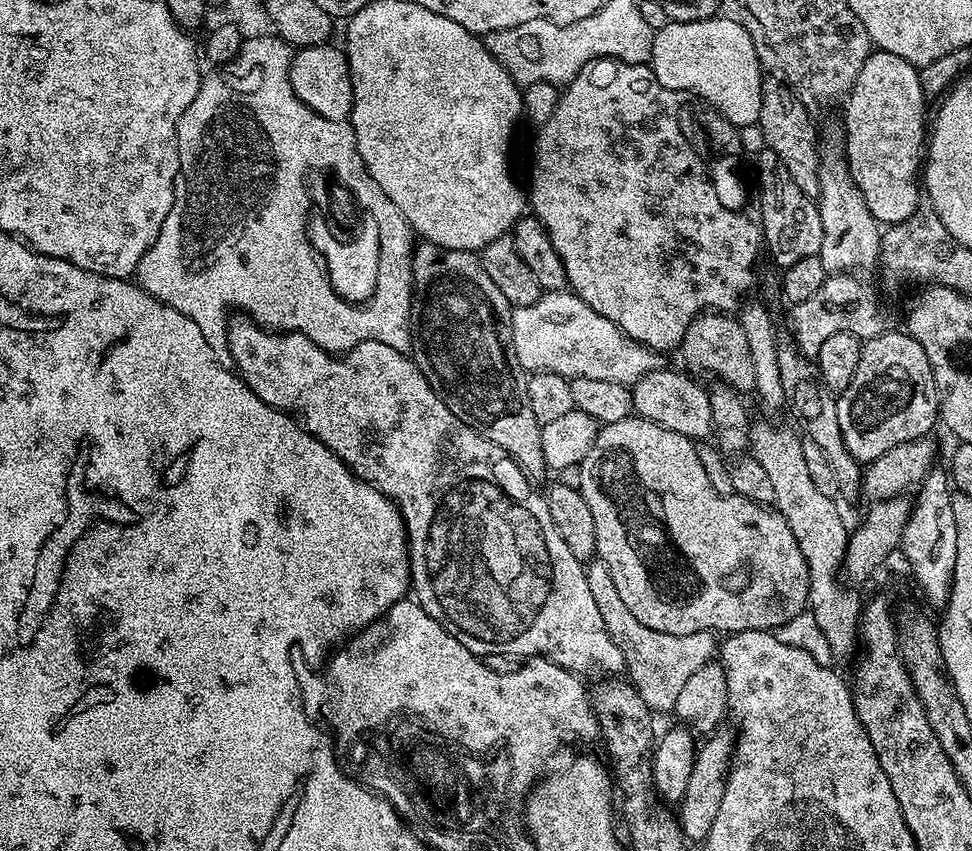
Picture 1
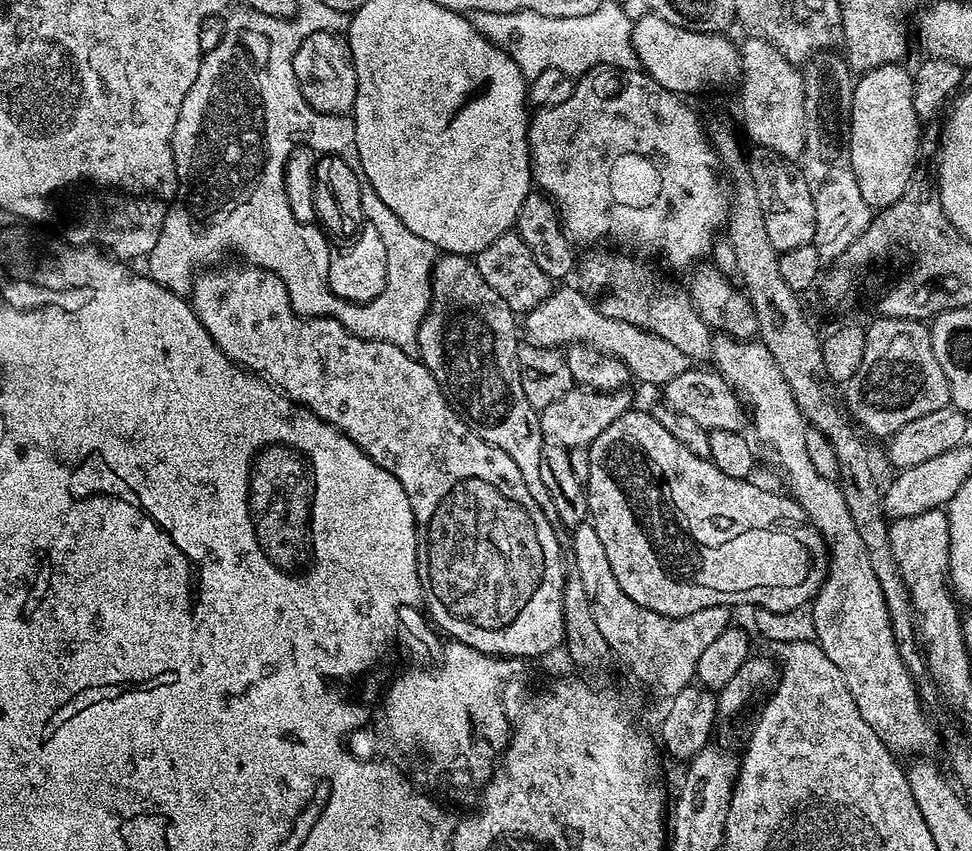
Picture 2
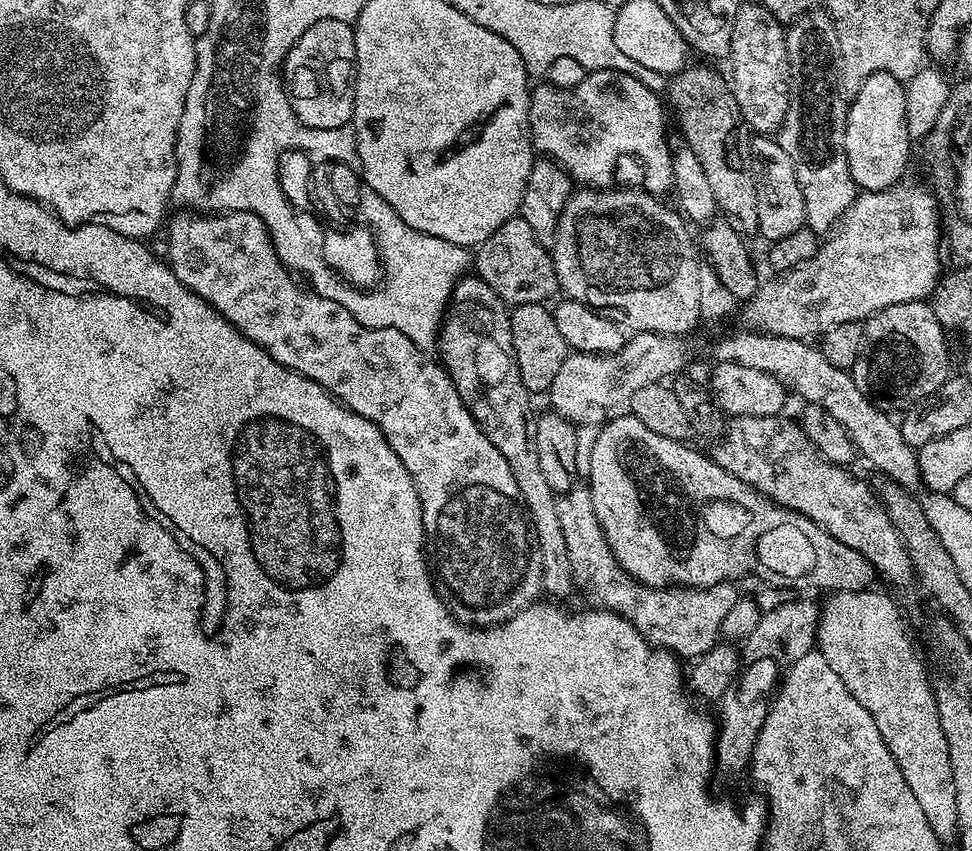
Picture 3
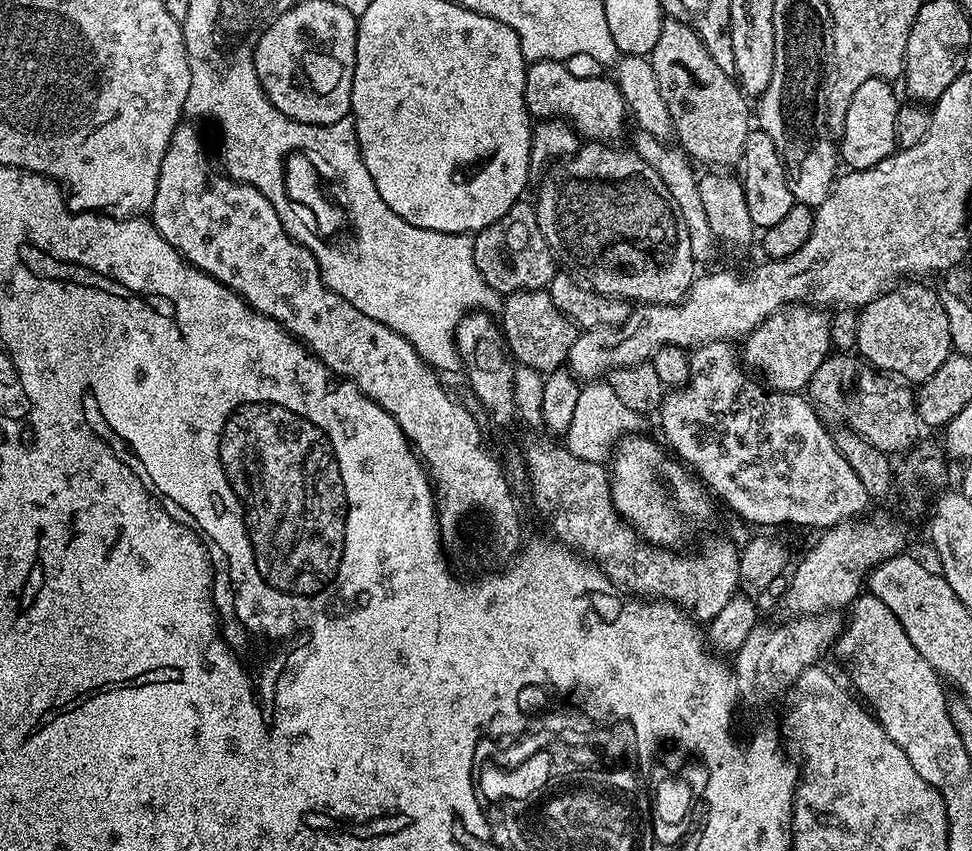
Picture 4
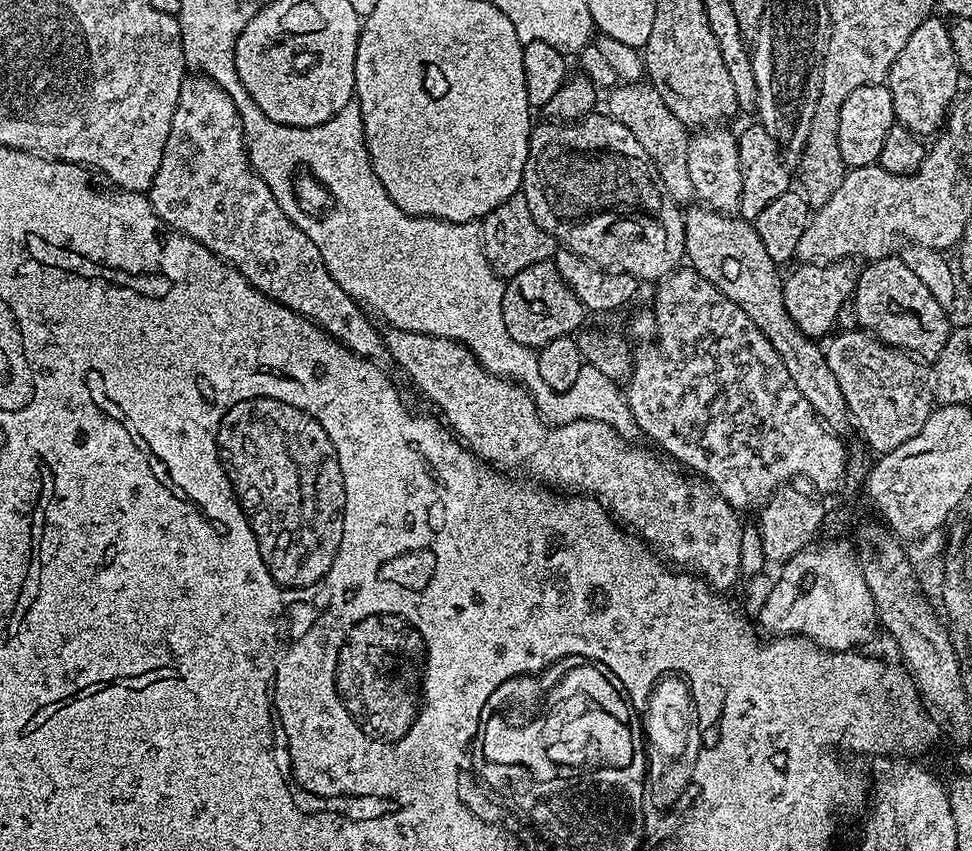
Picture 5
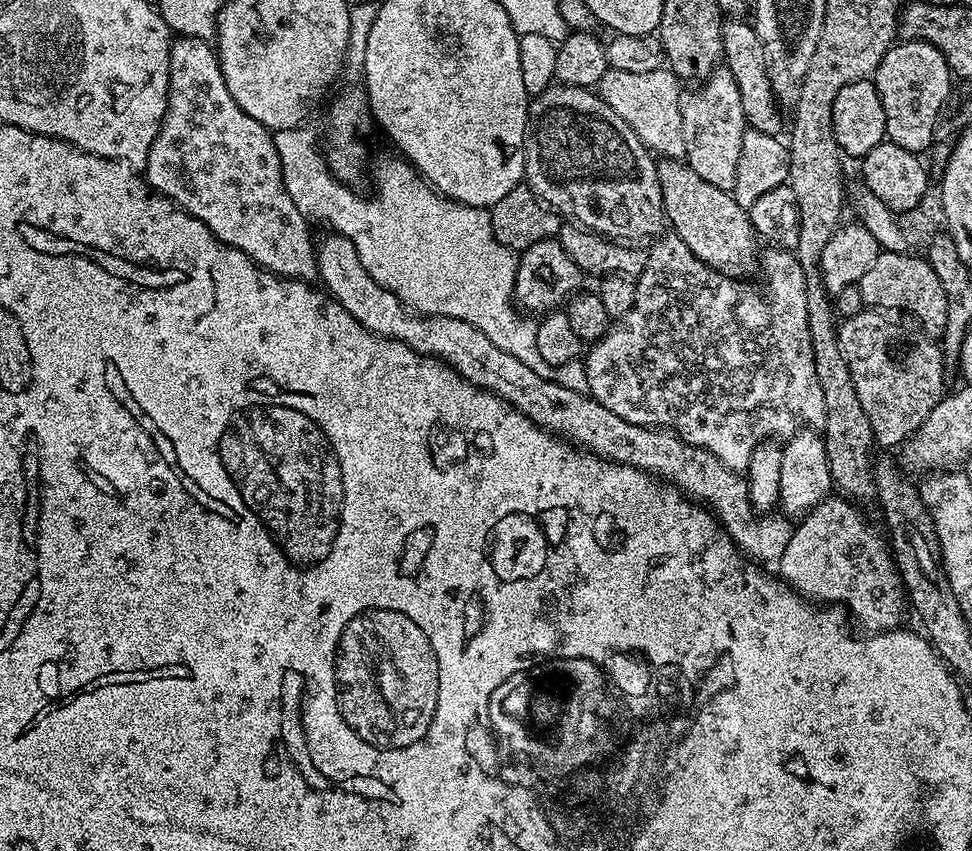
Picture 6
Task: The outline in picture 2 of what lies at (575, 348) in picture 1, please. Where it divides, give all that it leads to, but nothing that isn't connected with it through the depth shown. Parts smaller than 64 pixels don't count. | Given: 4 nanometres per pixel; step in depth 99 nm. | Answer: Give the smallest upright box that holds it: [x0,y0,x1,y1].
[522,286,693,386]

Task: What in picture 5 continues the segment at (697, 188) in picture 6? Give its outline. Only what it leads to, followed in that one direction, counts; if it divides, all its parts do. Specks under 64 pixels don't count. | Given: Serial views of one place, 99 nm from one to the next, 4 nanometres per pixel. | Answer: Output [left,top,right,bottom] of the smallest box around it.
[684,206,853,434]

